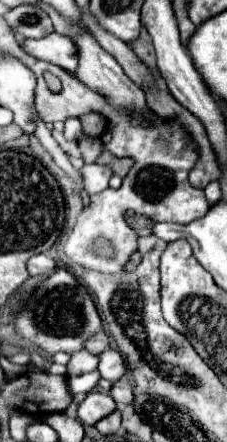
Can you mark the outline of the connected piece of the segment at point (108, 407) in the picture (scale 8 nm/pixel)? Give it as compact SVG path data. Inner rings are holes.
M89 392L85 396L85 400L77 406L77 418L87 424L93 426L97 424L101 418L105 418L107 414L111 414L115 410L115 400L111 400L109 394L101 394L101 392Z

